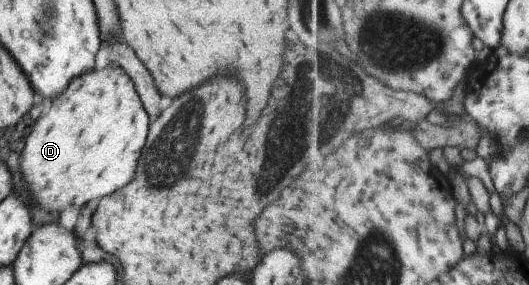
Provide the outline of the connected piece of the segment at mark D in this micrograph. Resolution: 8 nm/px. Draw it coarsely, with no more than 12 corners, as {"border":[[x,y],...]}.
{"border":[[119,67],[73,77],[21,151],[48,212],[127,185],[148,124]]}

